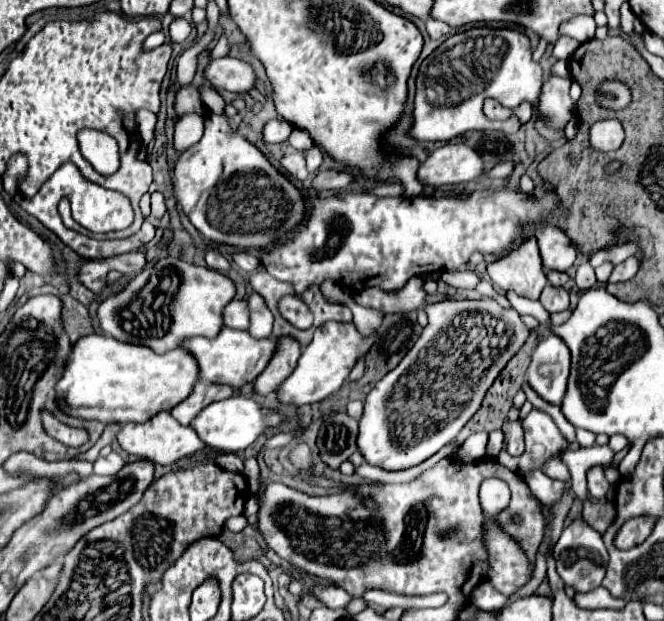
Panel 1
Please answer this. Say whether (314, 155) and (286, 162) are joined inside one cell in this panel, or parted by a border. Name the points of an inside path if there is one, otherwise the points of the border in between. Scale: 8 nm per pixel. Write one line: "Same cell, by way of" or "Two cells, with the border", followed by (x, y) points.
Two cells, with the border (306, 153), (305, 157), (307, 162), (307, 169), (310, 174)

